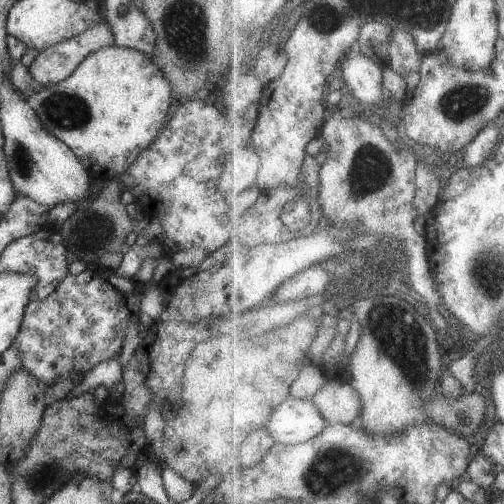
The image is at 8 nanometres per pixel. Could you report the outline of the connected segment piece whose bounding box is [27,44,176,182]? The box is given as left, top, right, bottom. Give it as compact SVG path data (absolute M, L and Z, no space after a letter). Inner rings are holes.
M115 44L109 47L98 49L91 52L80 64L75 68L75 71L66 77L62 82L49 87L39 87L36 94L27 101L38 118L42 121L43 127L46 128L51 135L59 138L70 150L78 157L78 160L83 164L83 167L90 172L92 179L103 182L117 178L118 175L125 173L125 170L149 147L149 144L157 137L161 128L166 124L170 114L175 107L174 94L171 90L170 83L165 77L165 74L153 63L153 60L147 54L136 49L124 48Z

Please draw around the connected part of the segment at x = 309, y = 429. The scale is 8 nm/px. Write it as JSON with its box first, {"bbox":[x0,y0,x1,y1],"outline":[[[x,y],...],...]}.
{"bbox":[268,396,330,445],"outline":[[[292,396],[278,408],[268,428],[278,443],[289,445],[305,443],[322,434],[330,425],[327,416],[314,399],[297,399]]]}

